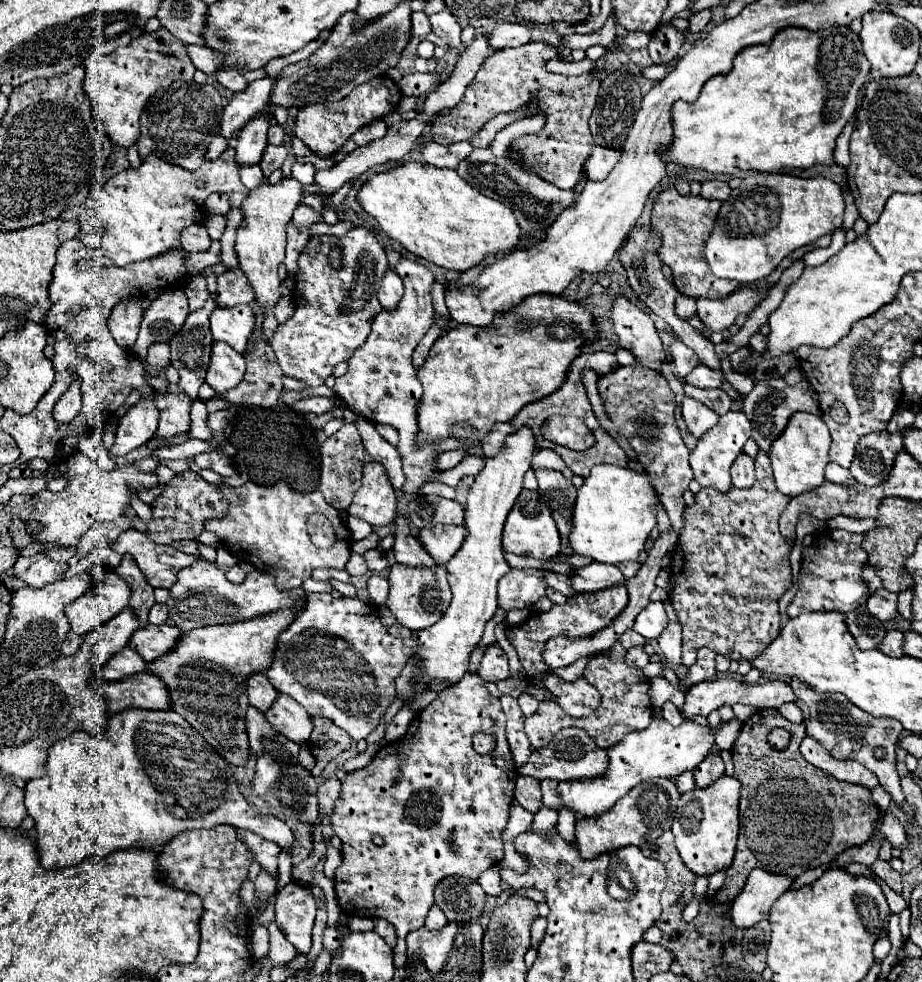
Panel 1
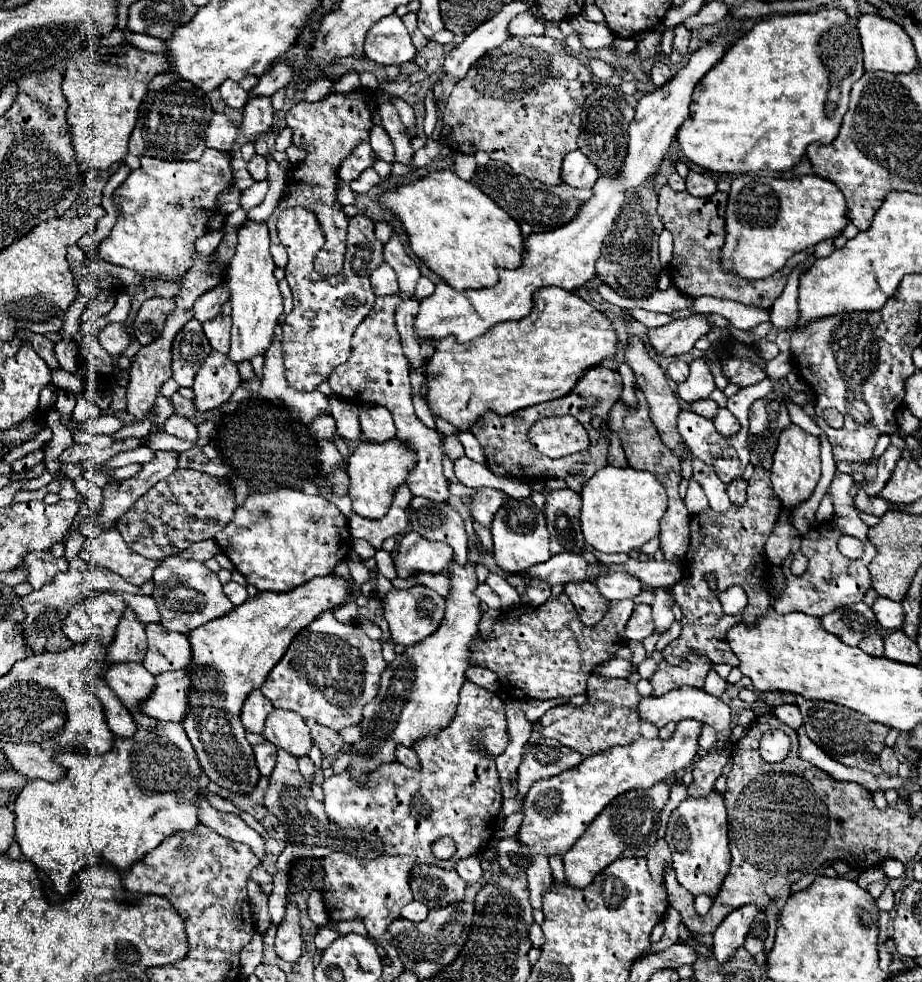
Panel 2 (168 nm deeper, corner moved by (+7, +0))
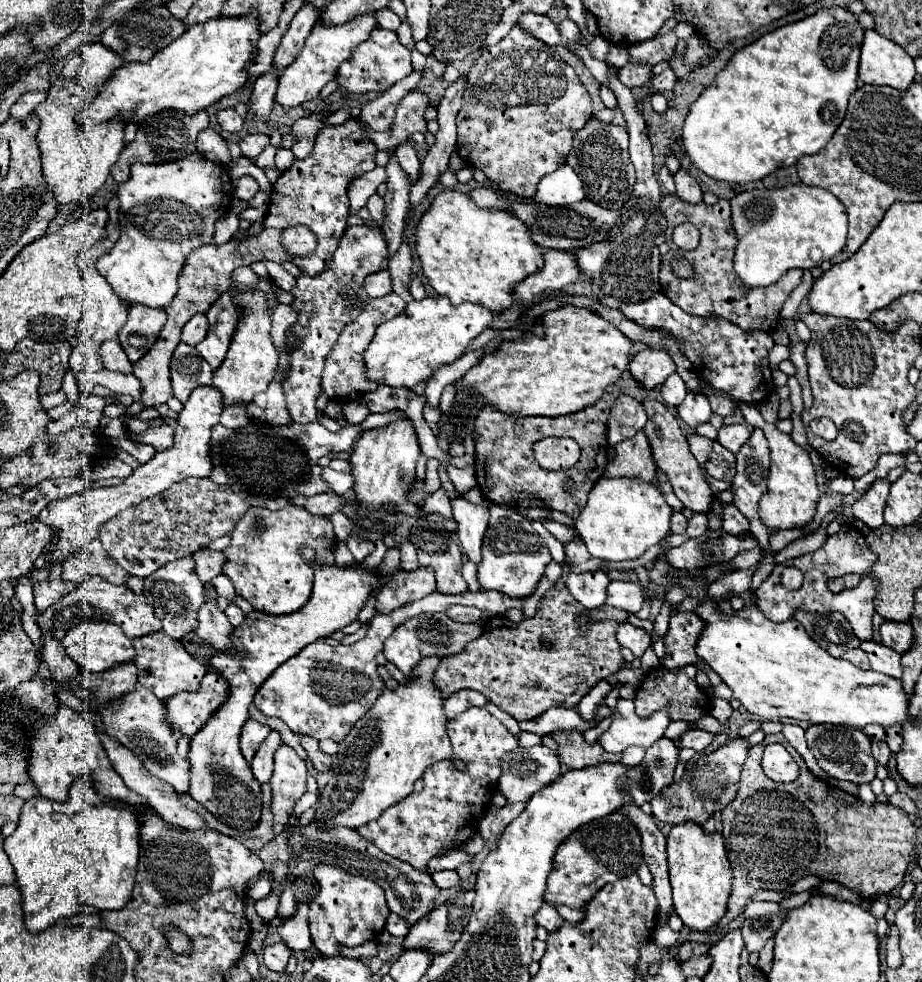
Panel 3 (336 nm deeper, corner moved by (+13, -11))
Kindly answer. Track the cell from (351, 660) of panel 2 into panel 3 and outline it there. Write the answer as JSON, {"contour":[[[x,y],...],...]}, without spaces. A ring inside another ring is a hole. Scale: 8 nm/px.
{"contour":[[[439,592],[429,594],[423,600],[417,600],[409,606],[403,606],[390,615],[375,615],[371,626],[359,642],[351,646],[329,646],[325,640],[317,640],[309,646],[305,646],[297,656],[283,662],[257,690],[255,694],[255,706],[265,716],[281,718],[291,732],[299,736],[311,736],[315,740],[333,740],[341,742],[353,728],[353,724],[367,714],[367,710],[375,704],[375,700],[383,692],[383,680],[377,672],[375,656],[383,650],[384,642],[389,634],[407,622],[409,618],[425,612],[445,612],[453,604],[465,604],[465,606],[477,606],[479,610],[485,610],[491,616],[505,614],[509,608],[523,608],[522,600],[511,600],[501,592],[467,592],[463,596],[443,596]]]}

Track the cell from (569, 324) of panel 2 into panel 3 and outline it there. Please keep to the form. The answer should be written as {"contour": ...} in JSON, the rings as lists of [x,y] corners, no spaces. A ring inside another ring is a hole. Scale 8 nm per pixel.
{"contour":[[[561,306],[553,312],[545,312],[543,328],[545,334],[541,338],[529,334],[521,340],[501,344],[499,352],[487,354],[477,366],[473,366],[457,382],[457,388],[471,388],[473,394],[481,394],[487,404],[509,416],[565,416],[593,406],[603,396],[605,388],[619,380],[633,358],[633,342],[619,328],[615,328],[589,308]]]}

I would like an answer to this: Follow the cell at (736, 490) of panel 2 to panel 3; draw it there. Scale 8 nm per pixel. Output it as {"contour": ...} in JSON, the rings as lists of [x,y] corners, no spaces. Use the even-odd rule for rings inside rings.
{"contour":[[[723,504],[723,508],[725,508],[725,514],[723,514],[723,530],[725,532],[729,532],[733,536],[741,536],[750,529],[747,518],[737,508],[733,508],[731,504]]]}

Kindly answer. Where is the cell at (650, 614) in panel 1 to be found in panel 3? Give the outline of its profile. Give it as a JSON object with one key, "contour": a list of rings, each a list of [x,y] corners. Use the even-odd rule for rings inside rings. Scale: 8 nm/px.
{"contour":[[[629,622],[627,624],[619,624],[619,630],[617,630],[615,638],[617,638],[617,642],[621,646],[629,648],[635,654],[635,658],[641,658],[641,654],[651,646],[651,636],[645,630],[635,628]]]}

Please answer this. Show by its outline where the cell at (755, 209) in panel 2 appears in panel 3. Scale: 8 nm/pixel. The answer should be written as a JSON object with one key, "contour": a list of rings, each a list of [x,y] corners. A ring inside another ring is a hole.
{"contour":[[[807,184],[799,186],[785,186],[775,190],[749,190],[741,192],[731,200],[733,210],[733,228],[739,238],[739,246],[735,250],[735,272],[743,280],[743,284],[755,286],[769,286],[777,282],[787,270],[801,268],[811,270],[821,262],[833,258],[837,252],[843,250],[847,238],[847,214],[843,204],[829,194],[825,188],[811,188]]]}

